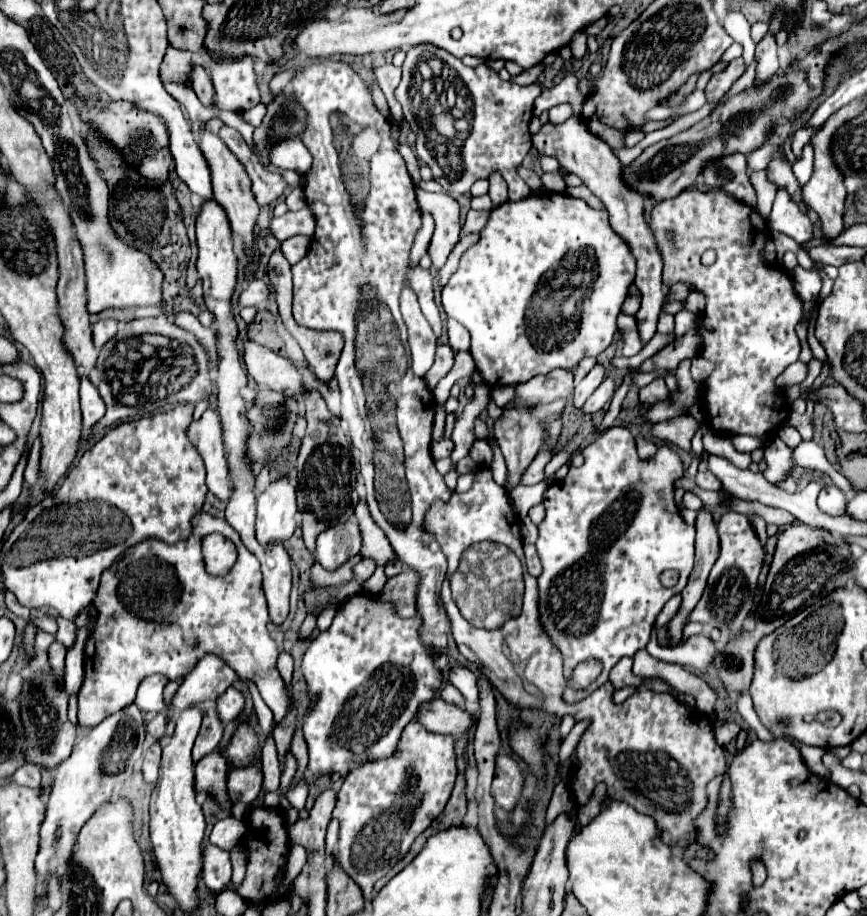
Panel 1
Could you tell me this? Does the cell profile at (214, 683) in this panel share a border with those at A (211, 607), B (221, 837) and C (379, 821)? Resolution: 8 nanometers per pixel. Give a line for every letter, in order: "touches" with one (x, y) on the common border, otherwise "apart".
A: touches (219, 659)
B: apart
C: apart

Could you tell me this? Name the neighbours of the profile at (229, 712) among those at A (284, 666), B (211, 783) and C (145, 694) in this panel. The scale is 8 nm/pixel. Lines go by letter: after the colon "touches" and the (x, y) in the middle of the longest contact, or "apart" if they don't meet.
A: apart
B: apart
C: apart

